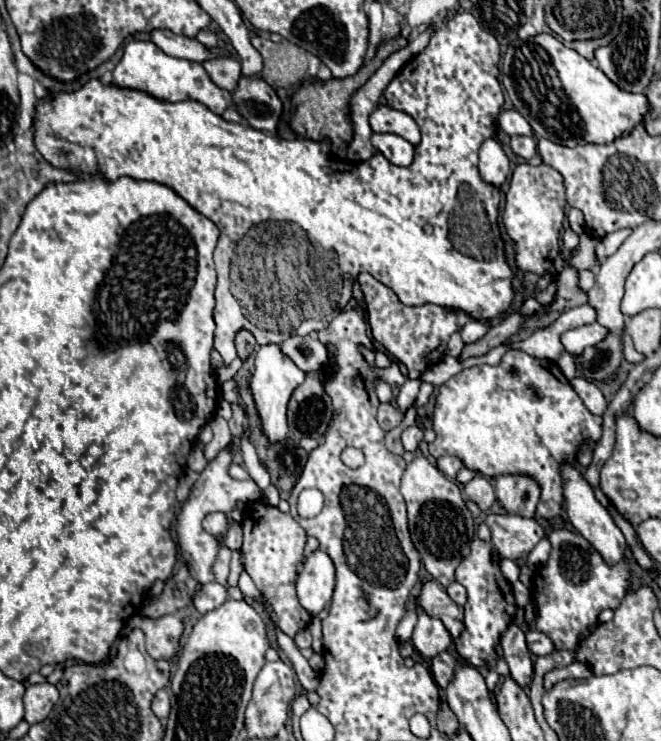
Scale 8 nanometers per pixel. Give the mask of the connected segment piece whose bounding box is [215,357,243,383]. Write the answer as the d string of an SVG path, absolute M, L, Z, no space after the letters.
M237 357L229 366L218 368L215 371L216 378L220 378L221 383L224 382L224 378L232 379L237 371L241 369L241 365L243 365L243 361Z

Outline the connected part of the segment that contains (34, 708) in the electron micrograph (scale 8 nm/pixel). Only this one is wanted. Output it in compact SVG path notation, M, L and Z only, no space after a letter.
M39 683L39 685L27 685L23 703L25 703L25 721L29 725L35 725L43 721L53 705L59 699L59 691L51 683Z

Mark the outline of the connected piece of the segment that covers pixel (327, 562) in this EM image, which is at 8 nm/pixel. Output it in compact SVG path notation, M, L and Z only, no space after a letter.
M315 551L297 579L297 599L311 615L327 609L335 587L335 567L327 553Z

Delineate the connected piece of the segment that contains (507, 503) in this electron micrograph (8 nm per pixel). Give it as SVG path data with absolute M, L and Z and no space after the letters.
M499 475L495 479L495 493L499 503L515 515L533 517L541 495L541 487L527 475Z

